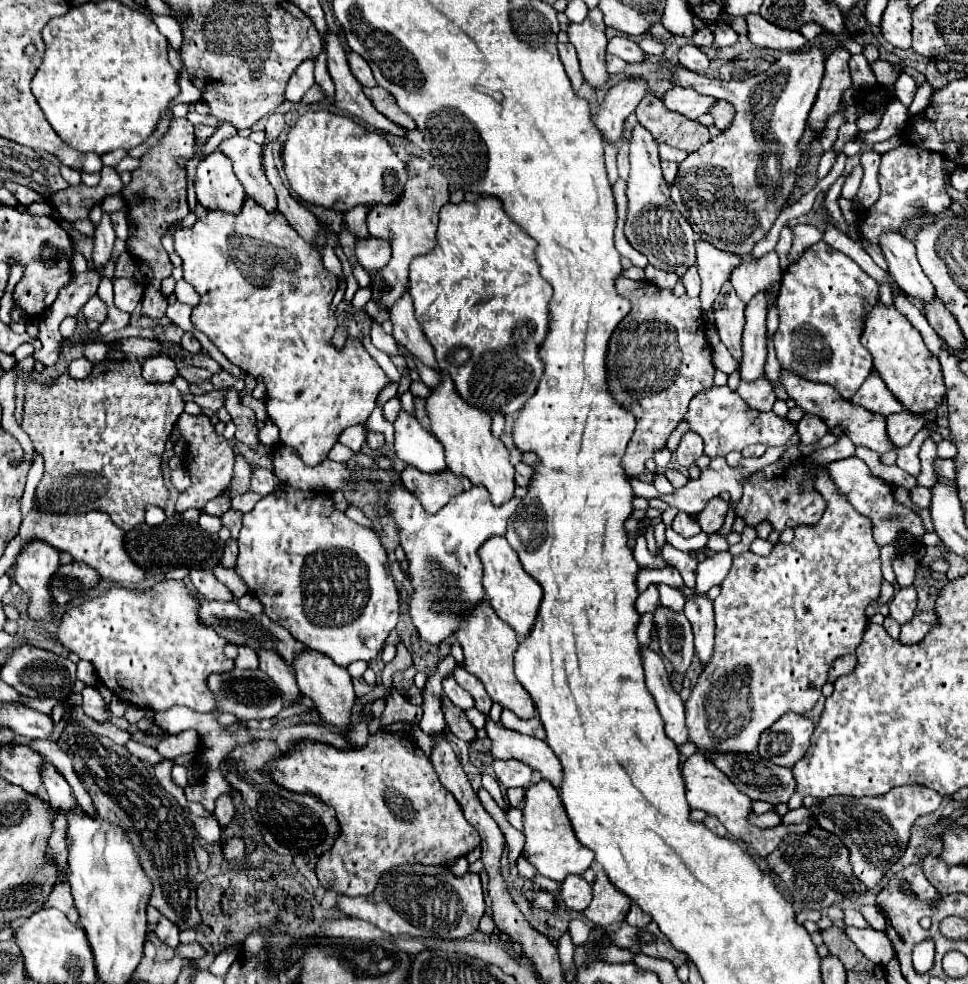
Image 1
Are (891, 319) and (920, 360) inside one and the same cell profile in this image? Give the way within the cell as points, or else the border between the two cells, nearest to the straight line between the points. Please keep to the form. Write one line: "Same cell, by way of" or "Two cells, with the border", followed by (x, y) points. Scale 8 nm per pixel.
Same cell, by way of (895, 326), (913, 361)

